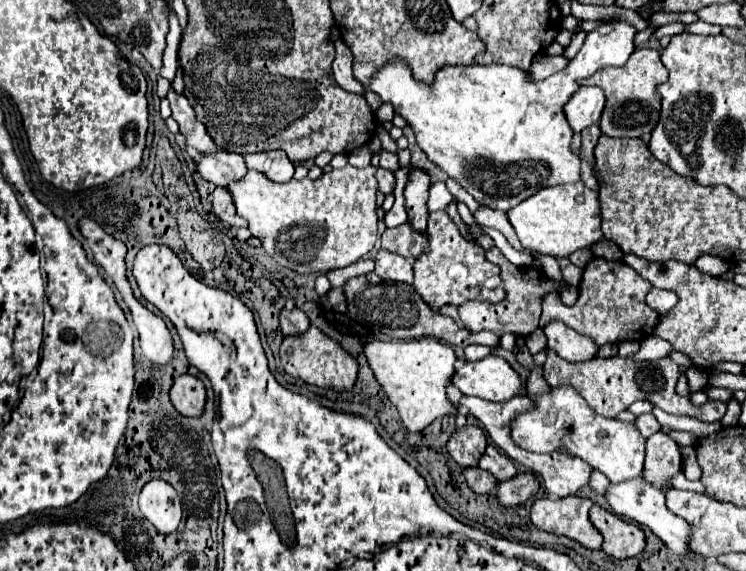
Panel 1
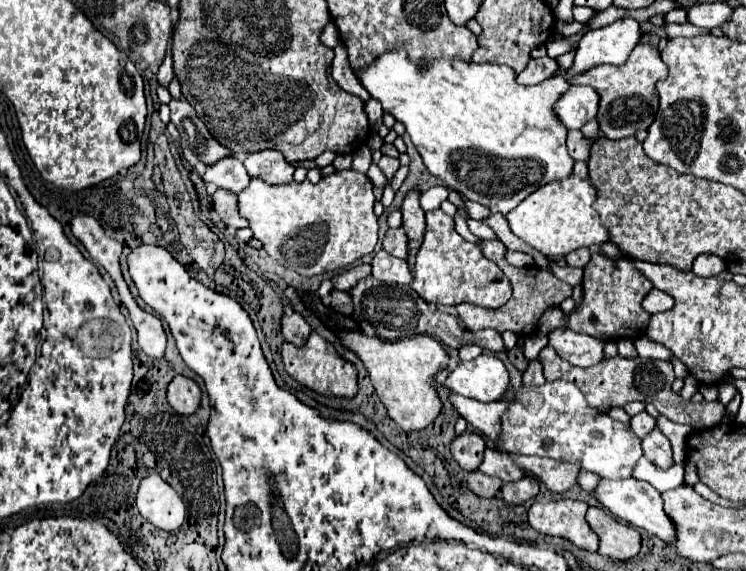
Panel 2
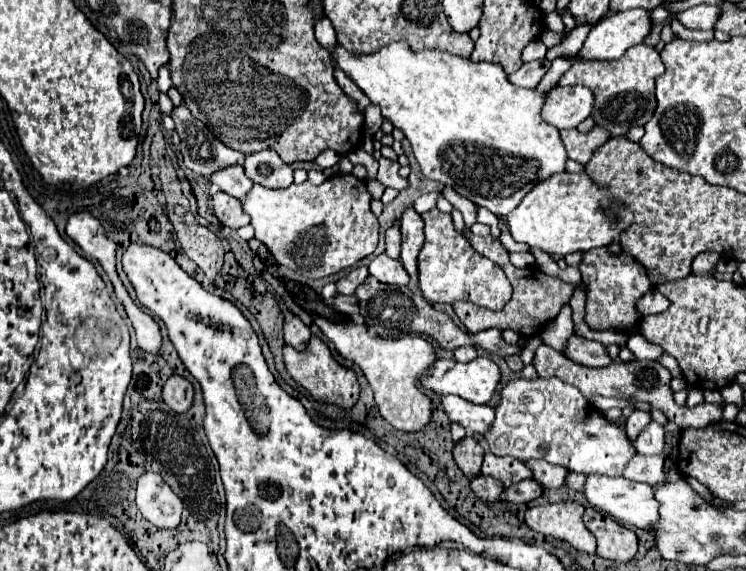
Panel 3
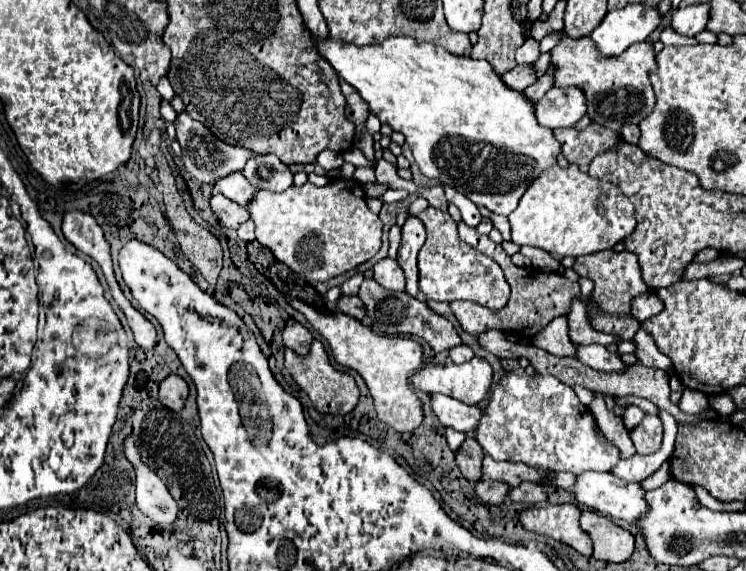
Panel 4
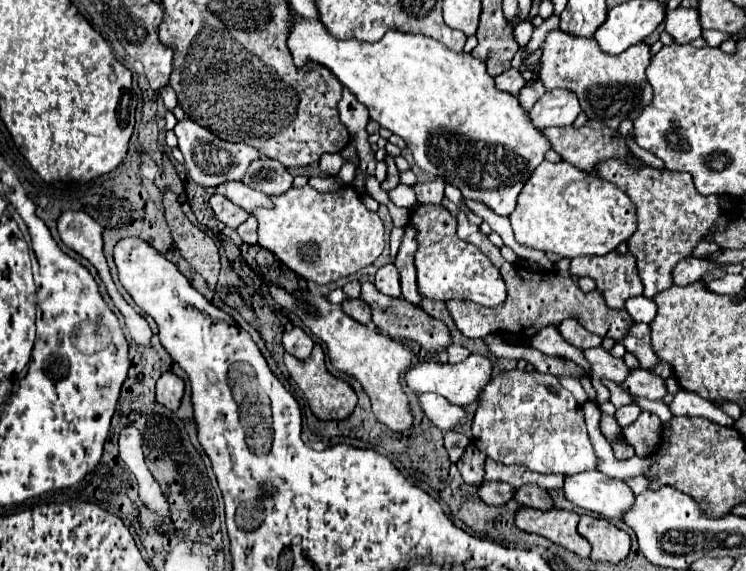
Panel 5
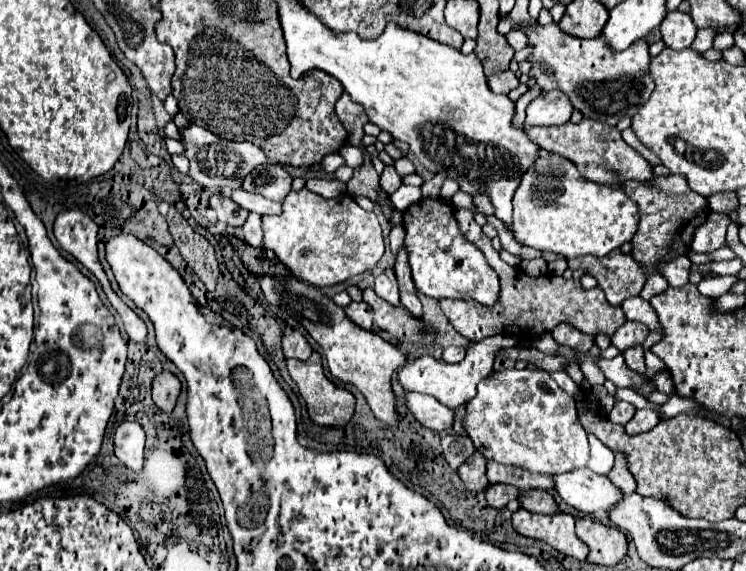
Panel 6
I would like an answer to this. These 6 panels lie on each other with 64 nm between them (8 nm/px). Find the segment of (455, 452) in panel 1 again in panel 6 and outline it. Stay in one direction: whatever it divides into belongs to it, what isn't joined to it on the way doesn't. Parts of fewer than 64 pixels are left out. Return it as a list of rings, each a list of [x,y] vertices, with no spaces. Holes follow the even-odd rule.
[[[476,452],[466,464],[460,466],[458,470],[464,486],[470,492],[482,492],[488,488],[488,478],[486,478],[486,460]]]

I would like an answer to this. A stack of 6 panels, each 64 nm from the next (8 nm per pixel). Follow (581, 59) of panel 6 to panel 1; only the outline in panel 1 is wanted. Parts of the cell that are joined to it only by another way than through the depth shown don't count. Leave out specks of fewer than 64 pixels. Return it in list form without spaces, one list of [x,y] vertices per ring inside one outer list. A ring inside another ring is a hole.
[[[636,48],[630,56],[630,60],[616,68],[600,68],[590,78],[580,80],[580,86],[598,86],[604,90],[606,104],[600,116],[600,130],[606,136],[612,138],[640,138],[642,134],[650,134],[656,126],[656,120],[660,116],[660,100],[656,94],[658,84],[666,82],[668,70],[660,60],[660,52],[652,48]]]

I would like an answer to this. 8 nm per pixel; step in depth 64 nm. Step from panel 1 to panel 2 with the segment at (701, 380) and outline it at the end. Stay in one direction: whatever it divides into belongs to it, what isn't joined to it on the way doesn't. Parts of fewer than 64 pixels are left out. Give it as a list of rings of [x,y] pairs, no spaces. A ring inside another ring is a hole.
[[[688,374],[688,376],[684,379],[684,386],[680,392],[681,397],[686,401],[690,400],[698,391],[699,385],[698,380]]]

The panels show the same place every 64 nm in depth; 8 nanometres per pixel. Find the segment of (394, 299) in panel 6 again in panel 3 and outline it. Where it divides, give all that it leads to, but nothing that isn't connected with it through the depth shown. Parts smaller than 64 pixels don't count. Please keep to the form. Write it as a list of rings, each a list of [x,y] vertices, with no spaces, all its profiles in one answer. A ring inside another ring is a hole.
[[[380,254],[378,258],[372,260],[372,264],[368,266],[370,274],[390,286],[406,286],[408,284],[408,274],[404,272],[404,266],[398,260],[392,260],[386,254]]]

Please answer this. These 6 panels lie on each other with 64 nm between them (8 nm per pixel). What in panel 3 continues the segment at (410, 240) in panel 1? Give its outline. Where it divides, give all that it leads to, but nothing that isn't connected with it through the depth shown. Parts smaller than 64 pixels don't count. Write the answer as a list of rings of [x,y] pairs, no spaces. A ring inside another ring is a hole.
[[[388,228],[386,230],[386,254],[390,258],[400,256],[400,228]]]

